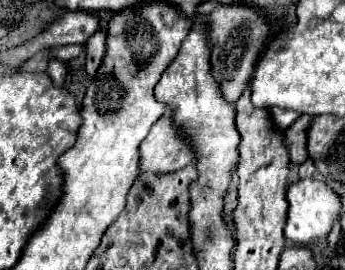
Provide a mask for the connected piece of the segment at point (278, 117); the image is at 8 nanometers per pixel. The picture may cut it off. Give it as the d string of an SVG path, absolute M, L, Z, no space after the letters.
M272 107L272 119L278 129L288 129L296 119L300 117L298 111L292 109L282 109L282 107Z

